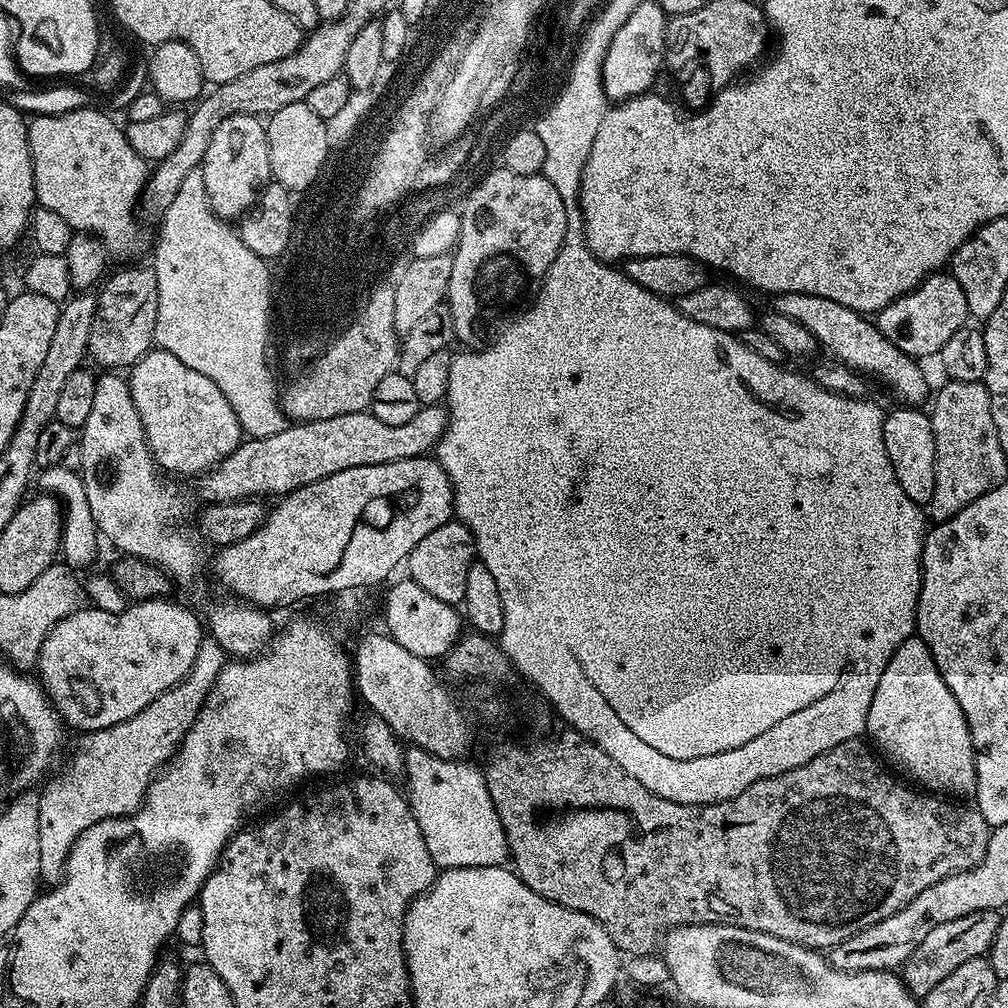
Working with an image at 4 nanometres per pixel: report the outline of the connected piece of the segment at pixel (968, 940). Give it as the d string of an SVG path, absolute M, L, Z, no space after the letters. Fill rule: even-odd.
M974 910L974 914L965 914L963 918L954 918L954 922L942 922L942 926L934 926L926 938L922 938L918 950L910 954L910 958L902 969L902 979L908 991L917 998L923 998L947 978L954 974L962 962L970 962L970 958L987 957L992 950L992 943L998 934L1001 913L997 910Z

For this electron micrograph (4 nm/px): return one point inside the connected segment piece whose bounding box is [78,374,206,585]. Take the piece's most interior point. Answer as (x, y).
(136, 508)

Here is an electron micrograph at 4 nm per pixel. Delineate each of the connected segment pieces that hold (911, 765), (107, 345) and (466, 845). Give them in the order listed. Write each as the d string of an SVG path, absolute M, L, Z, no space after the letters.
M913 634L906 638L906 642L894 650L890 662L886 662L886 670L882 670L882 678L878 678L878 690L874 690L874 702L870 702L866 736L889 765L897 764L902 771L909 772L921 789L948 798L964 798L967 792L968 795L975 793L976 752L972 748L968 723L962 714L962 706L958 706L958 698L950 694L950 686L946 686L926 642L922 642L920 636Z
M151 267L124 268L111 276L112 273L98 288L88 356L96 359L104 370L128 370L154 344L154 322L158 322L158 278Z
M415 746L405 747L403 775L408 776L406 799L412 807L418 830L426 838L426 850L434 858L437 869L469 868L470 866L501 866L509 859L508 839L502 822L496 813L494 802L484 782L483 771L472 764L464 764L463 759L443 760Z

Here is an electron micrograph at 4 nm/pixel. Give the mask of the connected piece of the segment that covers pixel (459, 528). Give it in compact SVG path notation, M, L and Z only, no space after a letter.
M453 518L447 524L438 526L438 530L430 530L418 546L409 554L406 561L407 575L422 590L434 594L434 598L442 598L442 602L456 606L461 603L466 594L466 578L470 575L470 566L477 563L476 543L472 532L465 524Z

